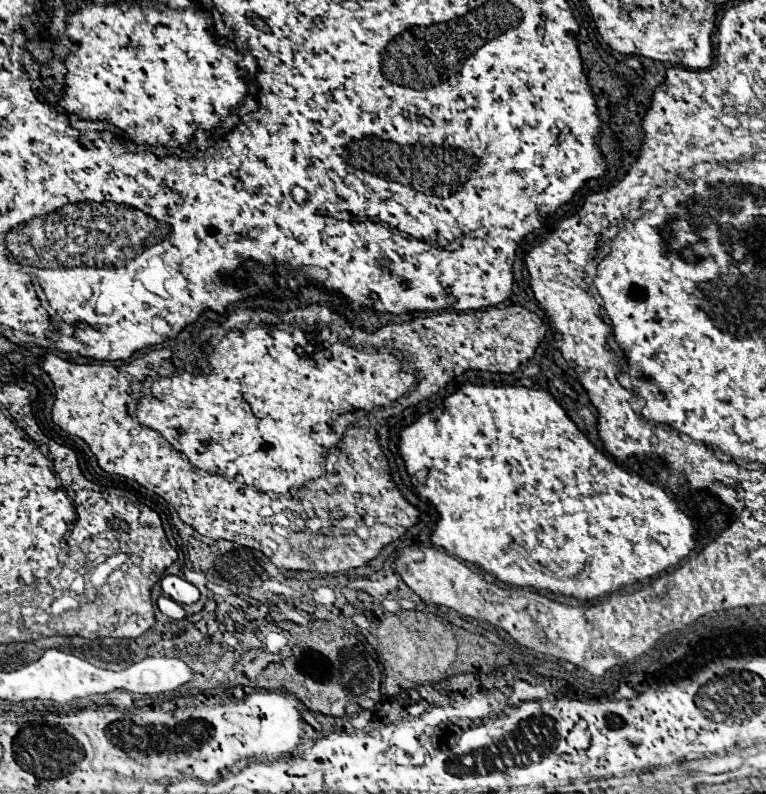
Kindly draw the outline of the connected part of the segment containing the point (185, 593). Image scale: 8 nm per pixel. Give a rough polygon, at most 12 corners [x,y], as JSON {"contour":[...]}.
{"contour":[[166,575],[164,593],[176,603],[190,605],[200,591],[182,577]]}

